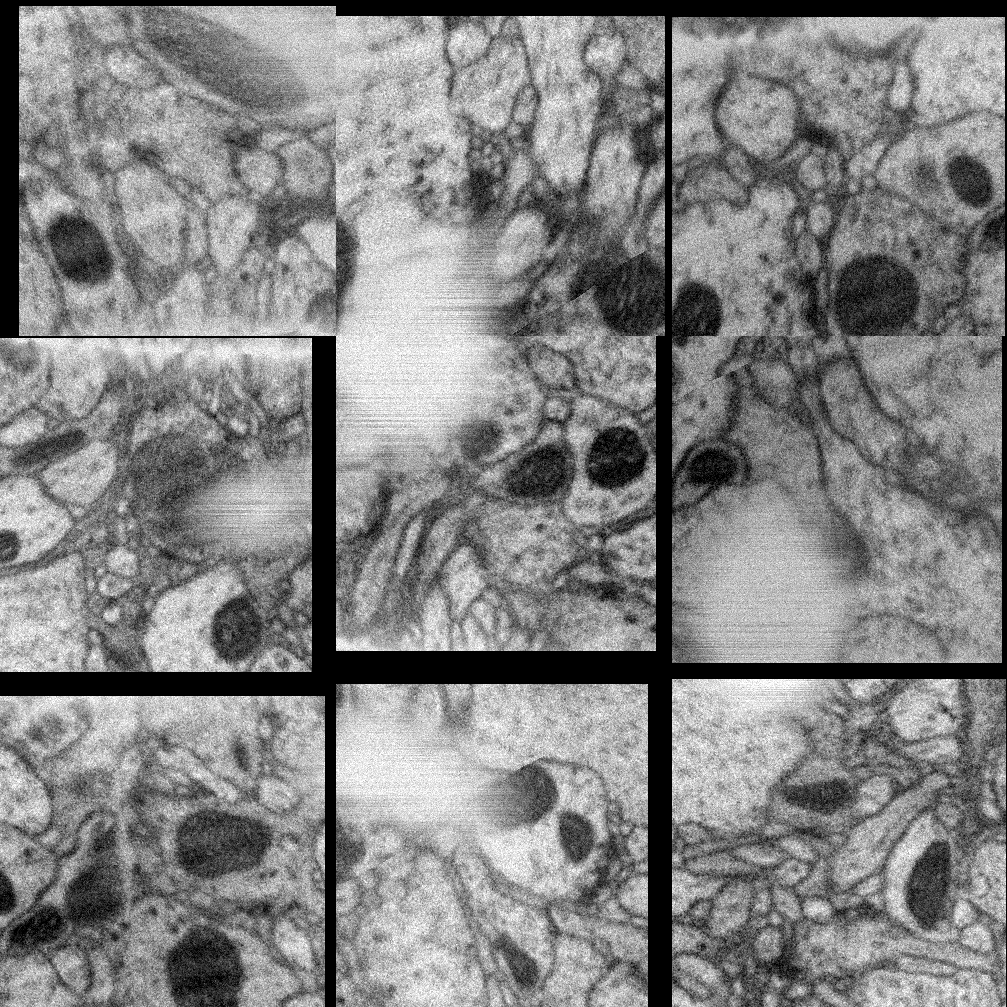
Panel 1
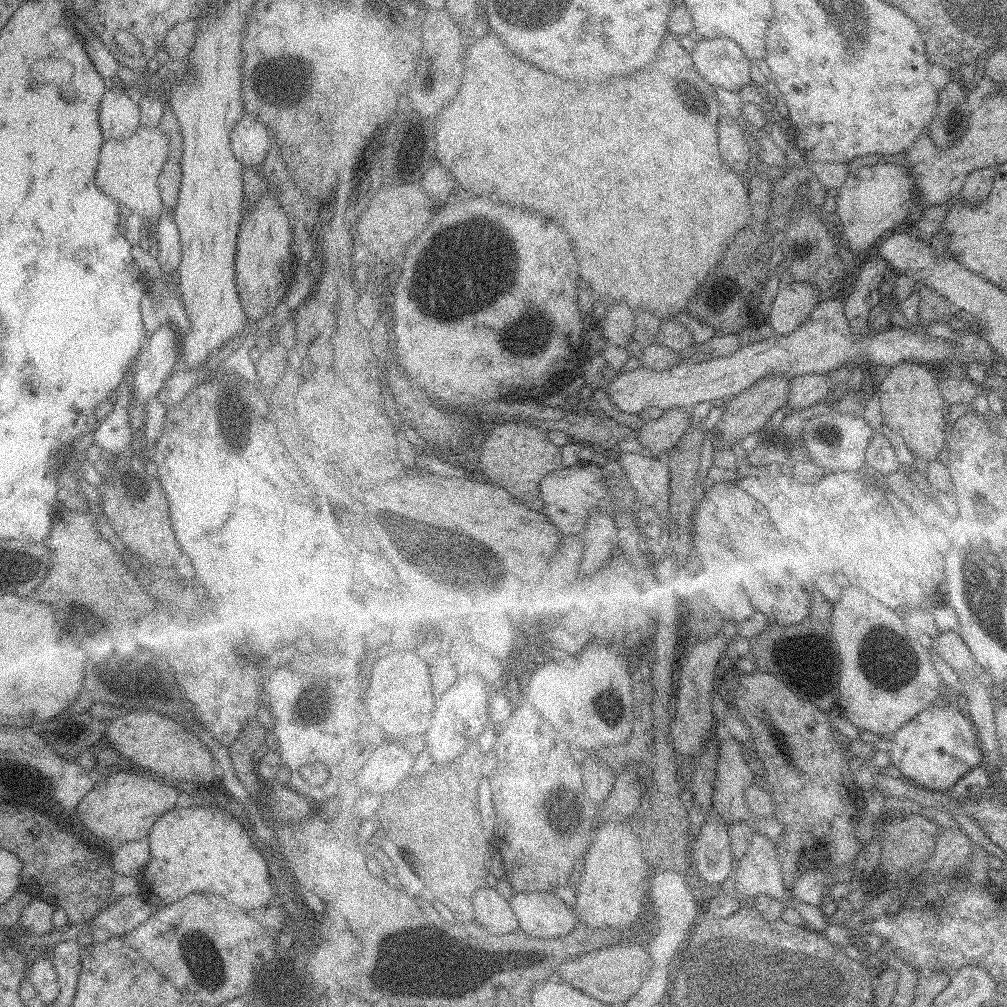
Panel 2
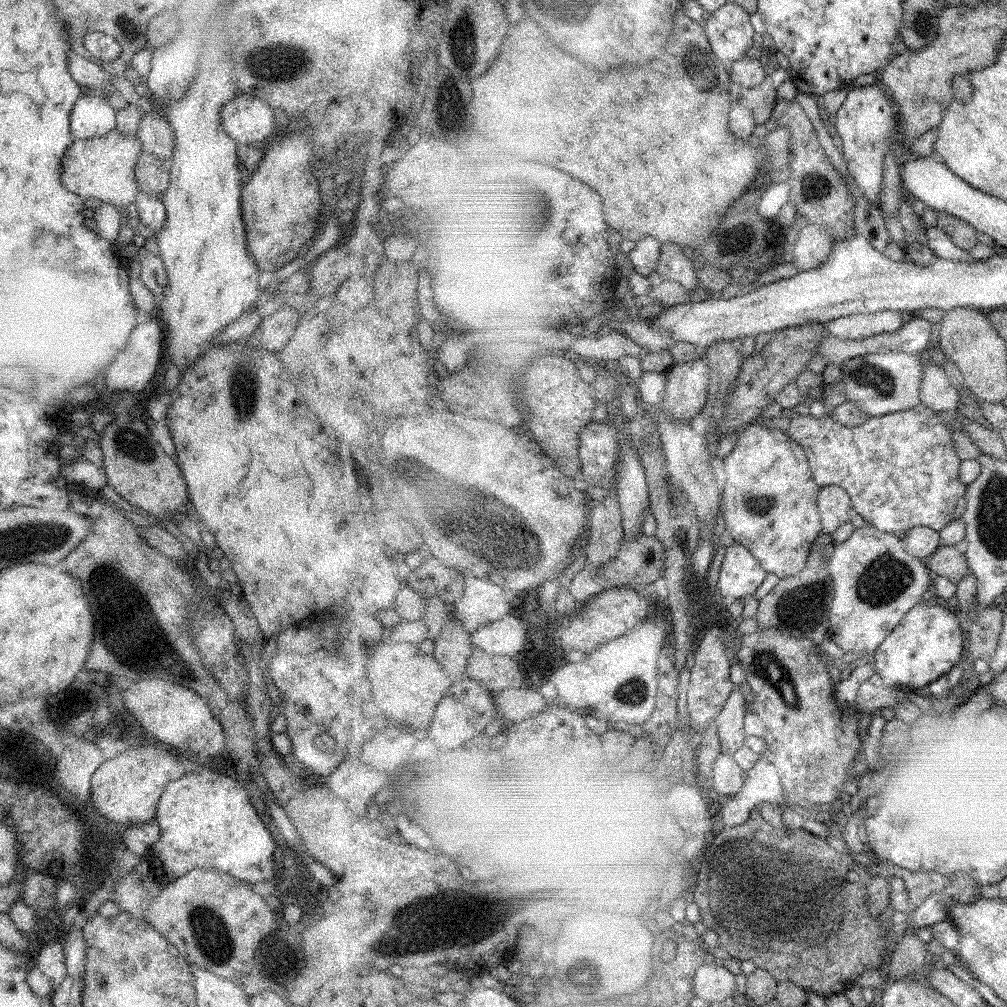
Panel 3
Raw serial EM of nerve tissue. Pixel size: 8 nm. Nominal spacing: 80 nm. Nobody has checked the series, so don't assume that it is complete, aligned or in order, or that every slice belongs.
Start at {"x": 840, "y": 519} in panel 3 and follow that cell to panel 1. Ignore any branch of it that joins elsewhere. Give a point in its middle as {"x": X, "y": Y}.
{"x": 555, "y": 370}

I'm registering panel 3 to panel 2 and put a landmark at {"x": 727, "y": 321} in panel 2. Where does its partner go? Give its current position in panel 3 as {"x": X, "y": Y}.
{"x": 756, "y": 260}

